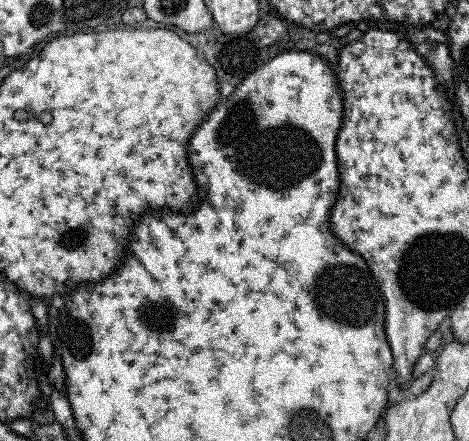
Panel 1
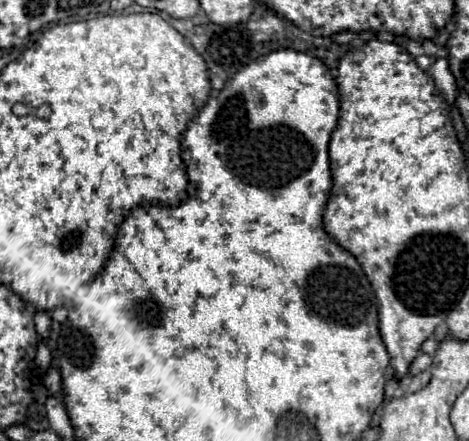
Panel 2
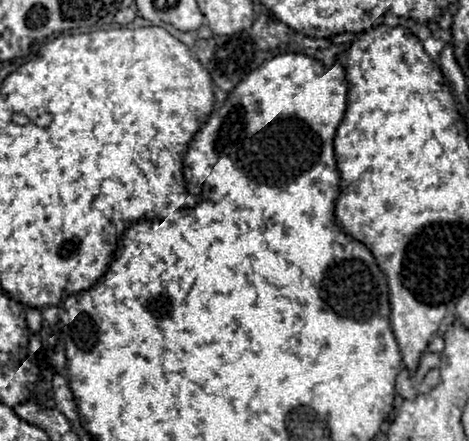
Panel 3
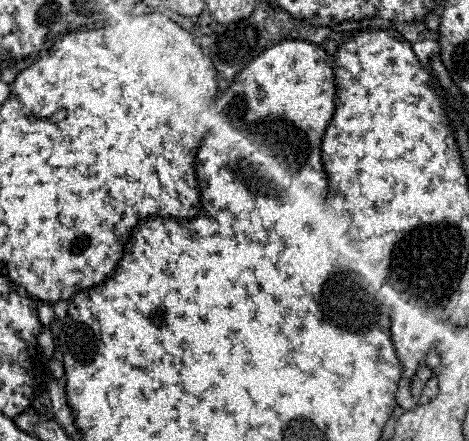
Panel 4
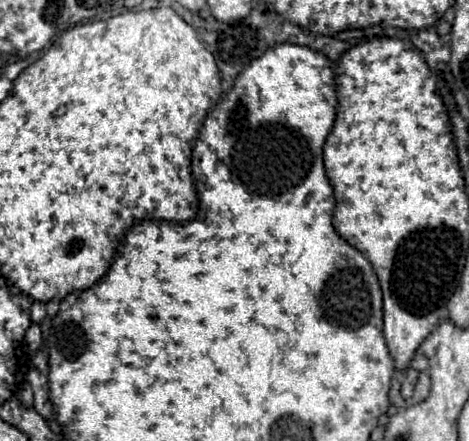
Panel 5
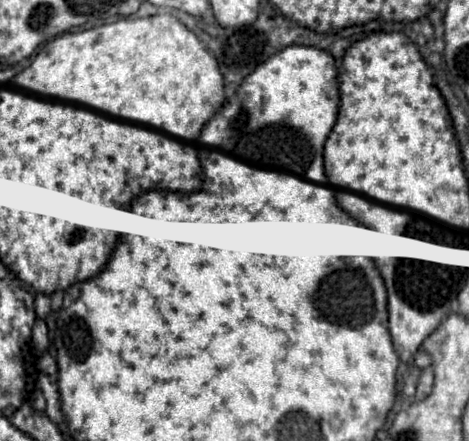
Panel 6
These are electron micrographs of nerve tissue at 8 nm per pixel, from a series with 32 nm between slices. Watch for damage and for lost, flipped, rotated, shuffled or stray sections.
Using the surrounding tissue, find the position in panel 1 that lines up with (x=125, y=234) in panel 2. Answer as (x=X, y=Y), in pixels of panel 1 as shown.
(x=138, y=239)

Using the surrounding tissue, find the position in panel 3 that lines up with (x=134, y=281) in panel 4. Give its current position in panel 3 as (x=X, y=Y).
(x=135, y=269)

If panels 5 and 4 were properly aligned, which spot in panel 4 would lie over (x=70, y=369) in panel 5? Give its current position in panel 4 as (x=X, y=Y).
(x=83, y=374)

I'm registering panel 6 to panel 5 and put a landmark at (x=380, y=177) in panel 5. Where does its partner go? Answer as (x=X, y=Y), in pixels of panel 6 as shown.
(x=382, y=177)

